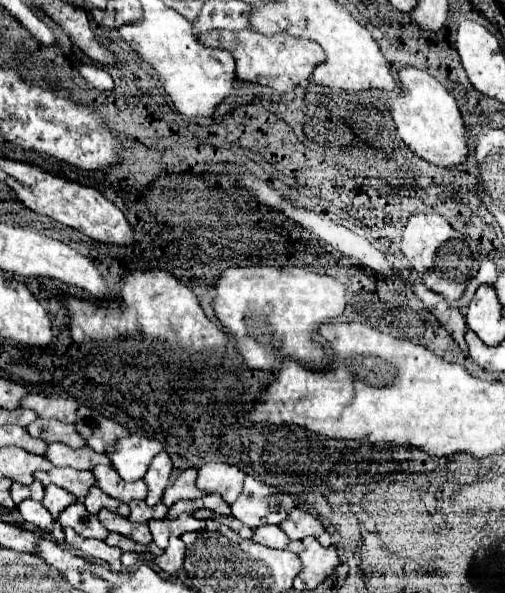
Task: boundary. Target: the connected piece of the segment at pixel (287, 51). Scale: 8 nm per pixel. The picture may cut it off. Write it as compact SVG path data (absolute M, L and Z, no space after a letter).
M213 29L213 31L201 33L199 41L209 47L231 51L231 55L235 57L235 63L237 63L237 77L239 79L261 83L261 85L267 85L267 87L281 91L281 93L291 91L299 81L307 79L313 73L315 65L319 61L323 61L323 57L325 57L323 49L315 41L303 39L303 37L291 37L285 33L267 37L267 35L257 33L253 29L241 29L241 31Z

